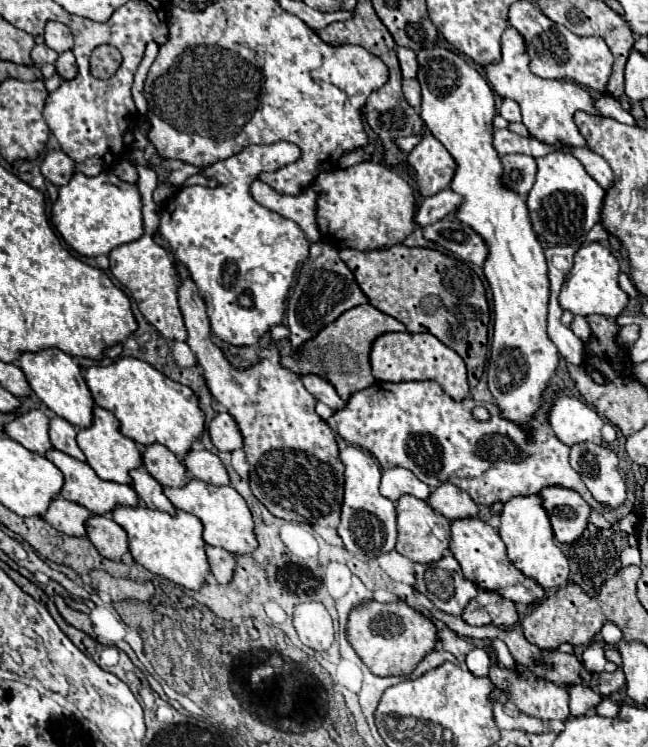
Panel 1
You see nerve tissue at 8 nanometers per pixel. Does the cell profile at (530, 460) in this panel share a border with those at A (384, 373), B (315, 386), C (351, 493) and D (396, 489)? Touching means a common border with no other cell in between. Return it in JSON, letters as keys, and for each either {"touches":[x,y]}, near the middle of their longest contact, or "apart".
{"A":{"touches":[426,380]},"B":{"touches":[341,408]},"C":{"touches":[368,452]},"D":{"touches":[412,474]}}

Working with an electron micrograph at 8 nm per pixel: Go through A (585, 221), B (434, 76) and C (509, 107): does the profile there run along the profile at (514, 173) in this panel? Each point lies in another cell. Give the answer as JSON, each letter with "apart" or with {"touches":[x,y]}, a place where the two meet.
{"A":{"touches":[535,177]},"B":{"touches":[505,184]},"C":"apart"}

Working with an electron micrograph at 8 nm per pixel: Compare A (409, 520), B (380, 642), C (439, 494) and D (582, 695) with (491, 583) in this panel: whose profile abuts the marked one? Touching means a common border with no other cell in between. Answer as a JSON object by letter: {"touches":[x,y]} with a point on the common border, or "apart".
{"A":{"touches":[449,536]},"B":"apart","C":{"touches":[462,518]},"D":"apart"}

